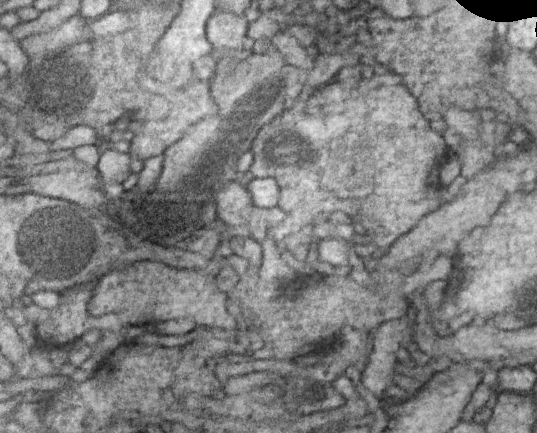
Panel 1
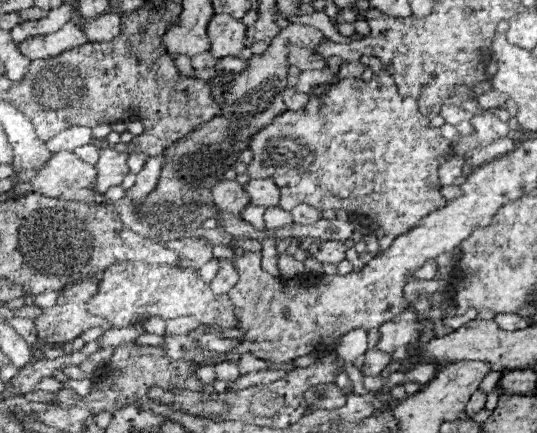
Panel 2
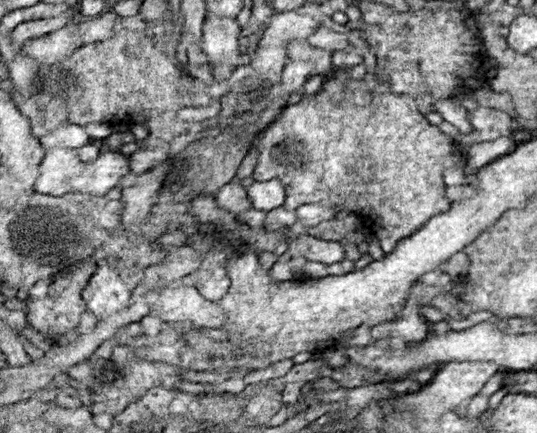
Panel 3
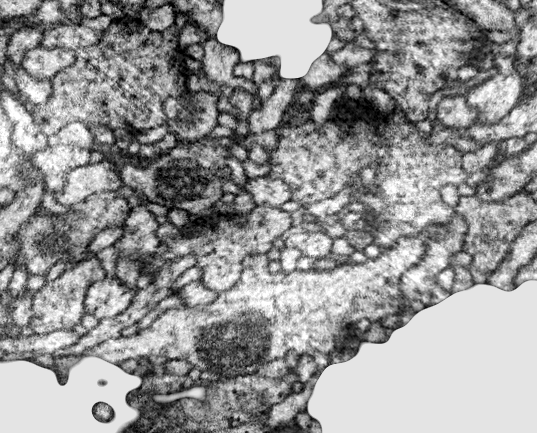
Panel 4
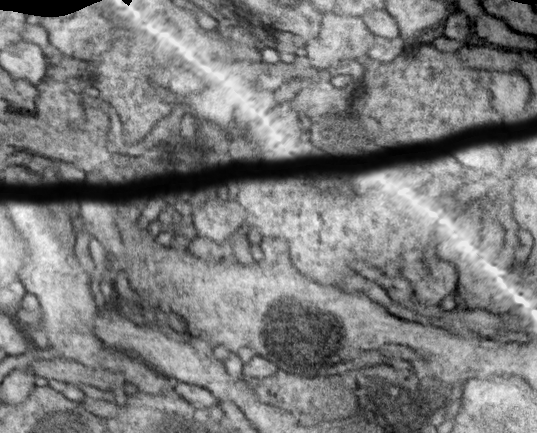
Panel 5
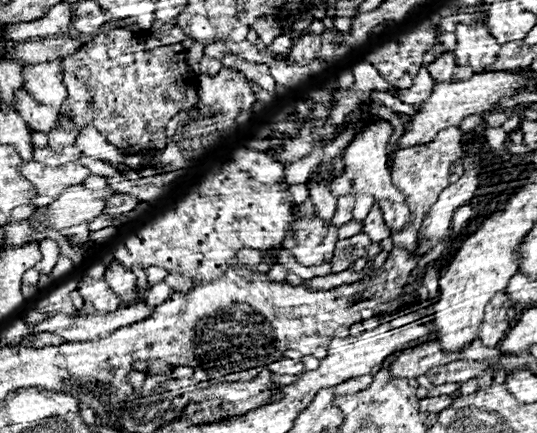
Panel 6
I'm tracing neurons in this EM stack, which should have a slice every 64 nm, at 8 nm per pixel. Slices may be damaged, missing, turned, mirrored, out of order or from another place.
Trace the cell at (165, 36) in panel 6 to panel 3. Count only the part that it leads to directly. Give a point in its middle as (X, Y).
(153, 5)

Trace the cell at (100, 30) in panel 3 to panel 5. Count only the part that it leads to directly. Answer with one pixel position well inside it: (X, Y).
(491, 59)

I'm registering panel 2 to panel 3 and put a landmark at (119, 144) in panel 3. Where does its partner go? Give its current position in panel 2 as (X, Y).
(117, 142)

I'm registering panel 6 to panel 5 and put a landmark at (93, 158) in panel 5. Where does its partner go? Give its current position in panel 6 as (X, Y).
(451, 109)

